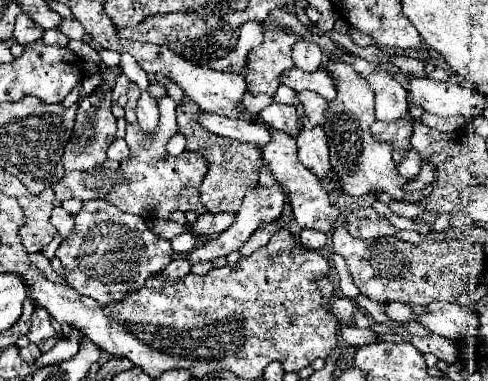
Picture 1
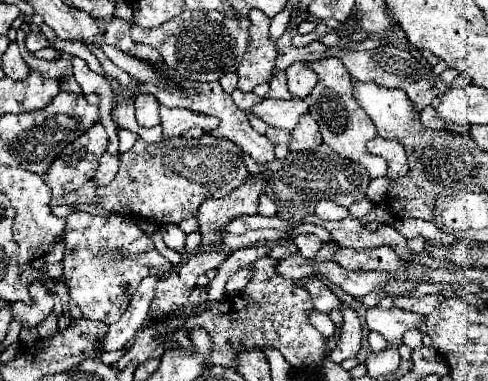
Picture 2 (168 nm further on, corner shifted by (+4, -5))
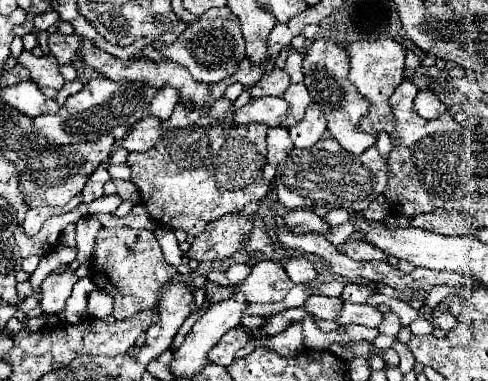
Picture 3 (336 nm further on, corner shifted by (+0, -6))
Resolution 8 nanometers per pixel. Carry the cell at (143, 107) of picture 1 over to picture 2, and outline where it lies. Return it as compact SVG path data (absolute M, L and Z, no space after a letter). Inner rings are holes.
M139 94L135 98L135 110L139 126L151 128L159 124L159 102L153 98L153 94Z

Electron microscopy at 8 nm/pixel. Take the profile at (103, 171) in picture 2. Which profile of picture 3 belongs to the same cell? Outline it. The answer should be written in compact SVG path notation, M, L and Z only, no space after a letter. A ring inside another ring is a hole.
M99 165L97 171L89 177L87 185L85 185L83 191L81 191L81 203L91 203L91 201L103 197L103 185L105 185L109 179L111 179L111 177L109 177L105 165Z

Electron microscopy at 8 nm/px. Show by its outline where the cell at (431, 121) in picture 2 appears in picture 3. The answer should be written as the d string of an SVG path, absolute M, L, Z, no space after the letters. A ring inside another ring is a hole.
M419 91L417 97L415 97L415 103L413 103L415 111L419 117L423 119L437 119L445 113L445 105L431 93L431 91Z

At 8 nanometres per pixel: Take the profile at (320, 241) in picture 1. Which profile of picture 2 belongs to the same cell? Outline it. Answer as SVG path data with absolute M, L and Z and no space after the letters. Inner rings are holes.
M313 234L295 236L293 242L295 242L295 246L299 248L299 252L301 252L305 258L313 258L313 256L319 252L319 248L323 246L323 242L321 242L317 236L313 236Z

